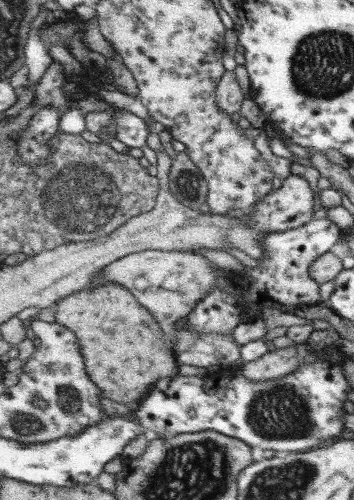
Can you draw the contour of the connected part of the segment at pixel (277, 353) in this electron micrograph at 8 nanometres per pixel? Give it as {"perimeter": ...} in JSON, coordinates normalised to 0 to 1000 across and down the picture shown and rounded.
{"perimeter":[[[833,692],[757,700],[743,714],[681,732],[678,742],[703,760],[782,760],[847,732]]]}

